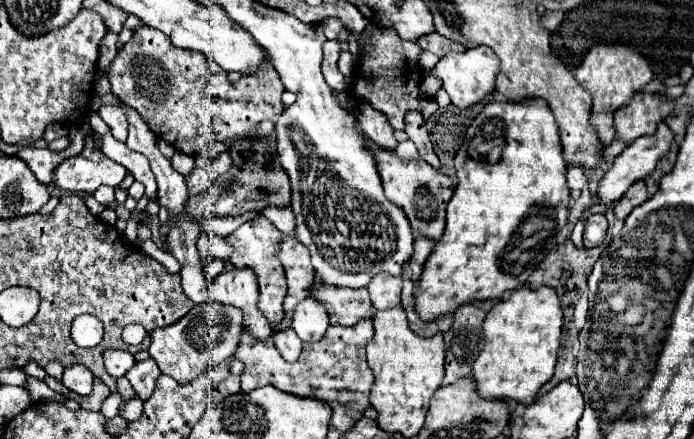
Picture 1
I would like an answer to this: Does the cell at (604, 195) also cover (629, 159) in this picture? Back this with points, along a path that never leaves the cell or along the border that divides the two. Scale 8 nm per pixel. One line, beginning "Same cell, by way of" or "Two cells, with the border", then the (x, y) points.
Same cell, by way of (614, 176)

